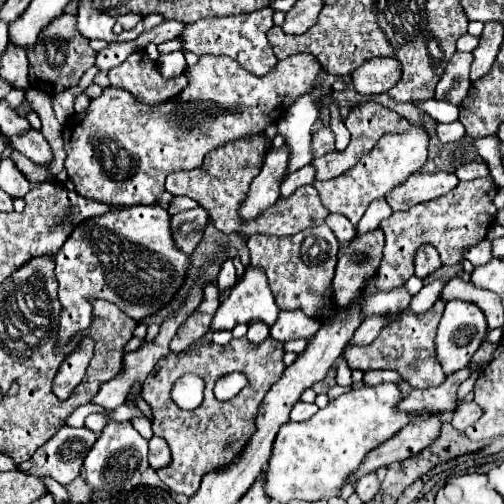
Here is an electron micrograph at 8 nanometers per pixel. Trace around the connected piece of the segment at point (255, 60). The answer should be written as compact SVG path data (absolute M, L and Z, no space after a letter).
M262 8L258 12L242 14L242 16L228 16L228 18L206 18L192 24L186 24L182 34L178 36L182 40L182 52L194 52L194 54L212 54L212 56L230 56L236 62L242 64L248 72L254 72L256 76L264 76L274 68L278 62L270 42L266 40L266 32L272 28L272 8Z

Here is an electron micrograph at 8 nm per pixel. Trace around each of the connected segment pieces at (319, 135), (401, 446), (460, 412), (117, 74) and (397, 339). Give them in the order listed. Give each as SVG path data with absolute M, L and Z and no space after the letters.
M328 126L312 134L312 150L314 150L314 156L324 156L334 150L334 132Z
M426 416L426 418L406 424L390 440L386 440L384 444L380 444L374 450L370 450L366 454L366 458L362 460L360 468L348 476L346 484L356 482L362 476L366 476L382 466L390 466L394 462L402 462L402 460L418 454L422 448L430 446L430 442L434 442L438 438L440 424L442 424L440 416Z
M460 402L456 412L454 412L454 416L452 416L452 424L458 430L466 430L480 416L482 416L482 410L480 410L480 406L476 402Z
M144 50L134 52L122 64L112 68L108 72L108 78L112 86L128 90L132 96L136 96L138 102L150 106L158 106L176 98L188 86L184 74L166 82L160 76L156 64L148 60Z
M436 300L436 304L422 314L414 312L402 312L398 320L384 326L380 336L368 344L368 346L346 346L342 358L348 362L350 370L394 370L400 374L404 382L408 382L412 388L432 388L440 386L446 380L446 374L442 372L442 366L436 360L436 348L434 348L434 336L438 322L442 318L446 300Z

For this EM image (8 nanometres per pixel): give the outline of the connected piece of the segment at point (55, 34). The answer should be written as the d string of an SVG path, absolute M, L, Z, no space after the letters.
M62 14L46 32L42 32L42 40L38 40L36 48L28 52L28 62L30 62L30 86L36 90L44 90L48 94L58 94L62 90L68 90L78 84L82 74L94 66L96 62L96 52L88 46L88 38L84 38L76 30L76 16Z

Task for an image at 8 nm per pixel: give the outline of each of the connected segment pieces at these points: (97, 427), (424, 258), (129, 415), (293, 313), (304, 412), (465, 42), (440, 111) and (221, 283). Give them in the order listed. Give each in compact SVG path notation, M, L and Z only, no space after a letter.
M90 414L88 418L86 418L86 422L84 422L84 426L88 428L88 430L92 430L94 434L100 434L102 432L102 428L106 426L106 422L108 422L110 418L106 416L106 414Z
M430 246L418 248L416 258L414 258L414 266L416 266L416 276L418 278L426 278L434 270L438 270L442 266L442 262L440 262L440 256L438 256L436 248L430 248Z
M122 404L112 412L112 418L116 420L132 420L134 416L144 416L144 414L138 408L130 408L128 404Z
M284 310L280 312L278 320L274 322L274 326L270 328L270 336L280 340L280 342L288 342L288 340L296 340L296 338L310 338L314 330L320 328L320 322L316 322L314 318L308 318L306 314L298 312L298 310Z
M296 402L292 412L290 412L290 420L294 422L304 422L308 420L310 416L314 416L318 412L318 406L316 404L306 404L306 402Z
M468 32L462 34L462 38L456 42L456 48L460 52L472 52L476 46L478 46L478 38L476 36L470 36Z
M436 98L422 100L422 102L412 100L412 104L418 110L422 110L424 114L428 114L430 118L434 118L436 122L454 122L454 120L458 120L458 114L460 114L458 106L454 106L452 102L440 102Z
M226 260L222 264L222 270L220 270L218 278L216 278L216 284L218 284L220 290L228 290L228 288L232 288L236 284L236 268L234 268L232 260Z

